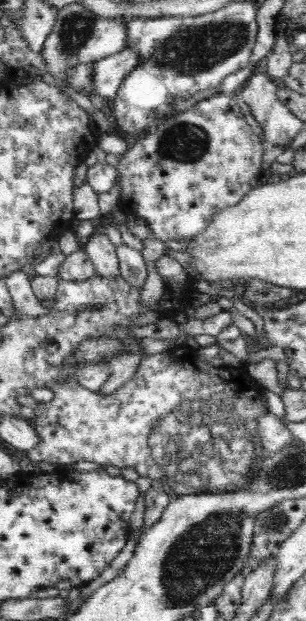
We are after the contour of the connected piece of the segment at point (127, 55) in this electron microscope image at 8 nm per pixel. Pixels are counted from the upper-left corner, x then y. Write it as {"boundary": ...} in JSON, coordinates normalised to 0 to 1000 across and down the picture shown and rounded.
{"boundary":[[[408,74],[310,101],[310,151],[346,156],[359,166],[395,143],[399,130],[454,105],[448,77]]]}

